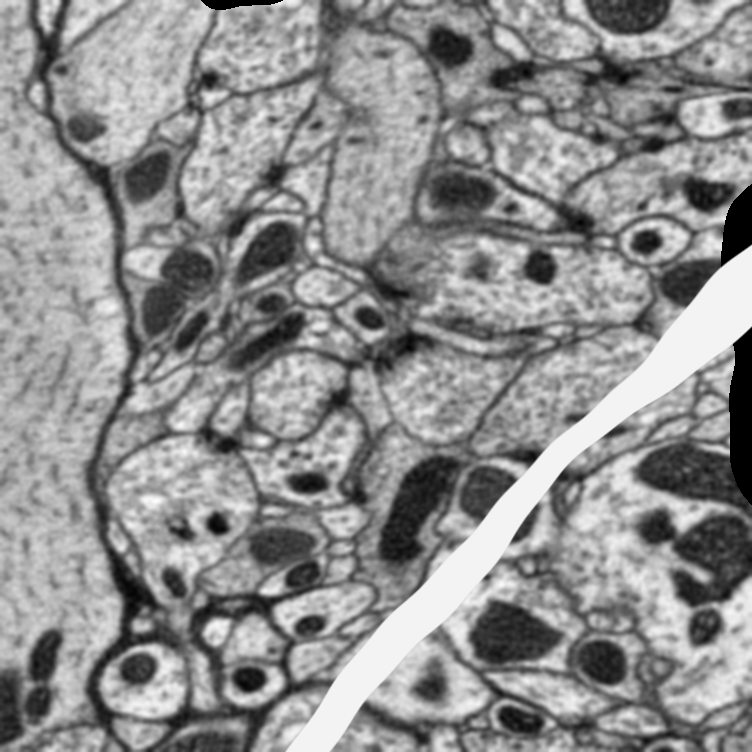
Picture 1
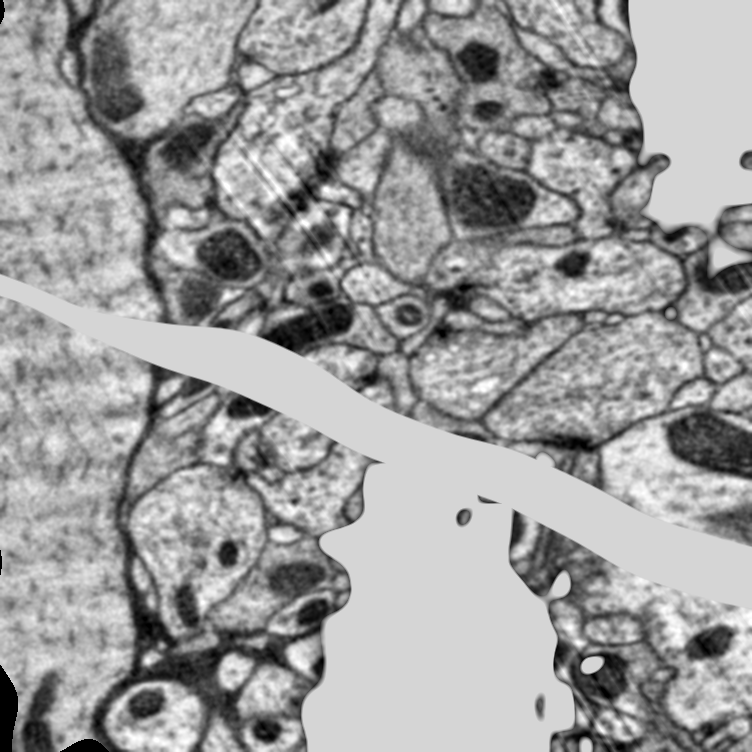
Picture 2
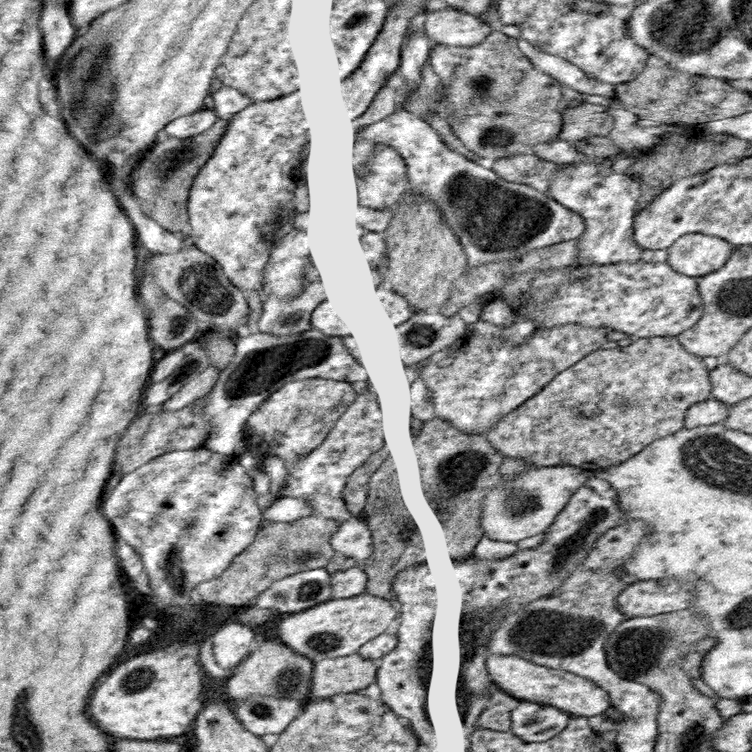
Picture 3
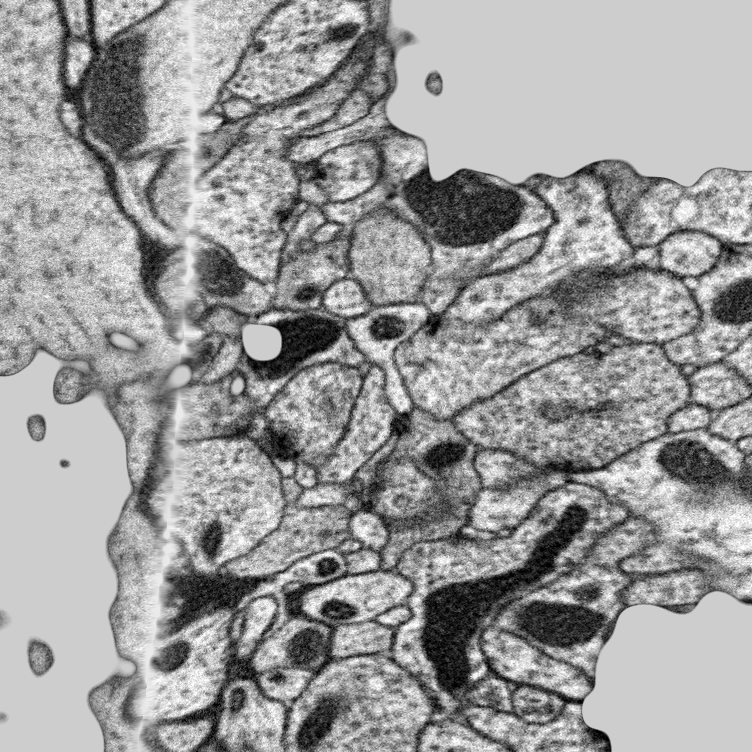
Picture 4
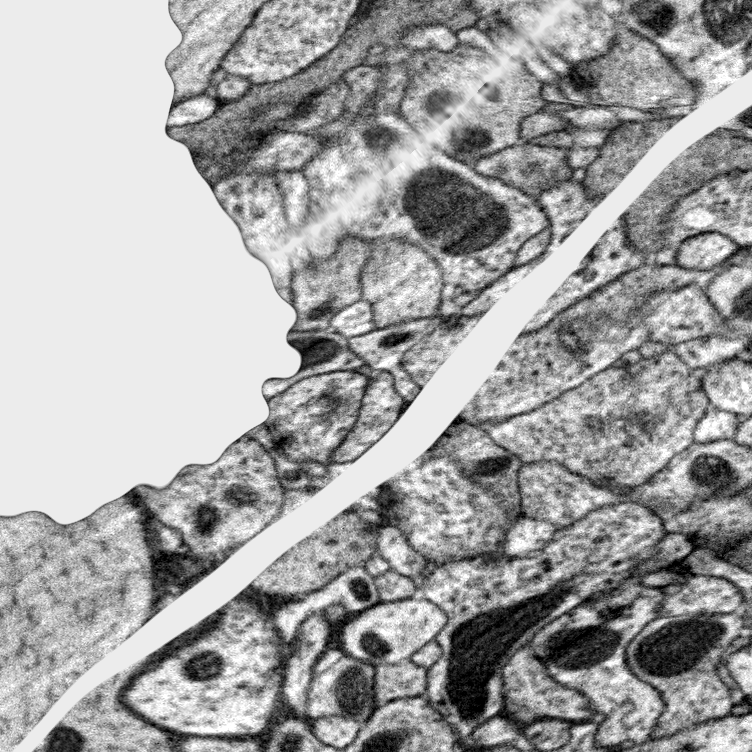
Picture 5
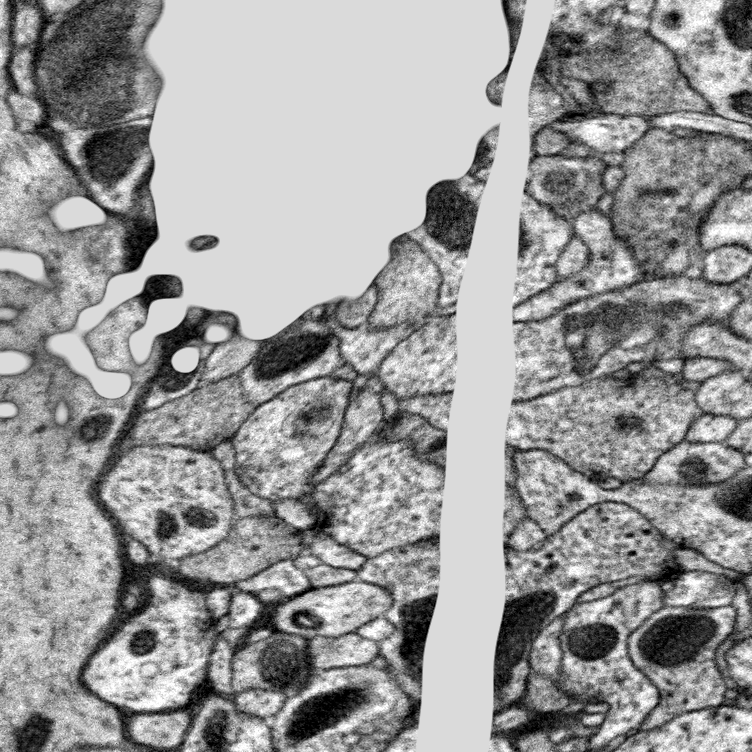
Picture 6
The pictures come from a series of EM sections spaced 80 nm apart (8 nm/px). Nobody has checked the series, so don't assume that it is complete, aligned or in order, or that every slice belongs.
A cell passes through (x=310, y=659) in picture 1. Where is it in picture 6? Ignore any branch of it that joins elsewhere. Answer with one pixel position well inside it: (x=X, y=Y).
(x=329, y=653)

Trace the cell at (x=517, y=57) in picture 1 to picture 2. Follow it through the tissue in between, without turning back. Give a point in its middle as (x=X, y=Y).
(x=544, y=50)

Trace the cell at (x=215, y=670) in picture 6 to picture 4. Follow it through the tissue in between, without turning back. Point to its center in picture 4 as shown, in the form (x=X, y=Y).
(x=260, y=614)

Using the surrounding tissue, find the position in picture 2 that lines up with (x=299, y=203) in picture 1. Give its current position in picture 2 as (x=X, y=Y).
(x=347, y=197)

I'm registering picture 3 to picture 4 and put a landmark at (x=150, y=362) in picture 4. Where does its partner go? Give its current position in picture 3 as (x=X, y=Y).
(x=131, y=368)

